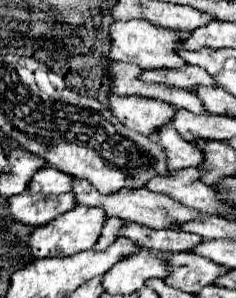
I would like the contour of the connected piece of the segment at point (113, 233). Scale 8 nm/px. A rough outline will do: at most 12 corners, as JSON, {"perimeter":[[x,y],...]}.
{"perimeter":[[109,218],[95,250],[107,246],[119,236],[121,218]]}

